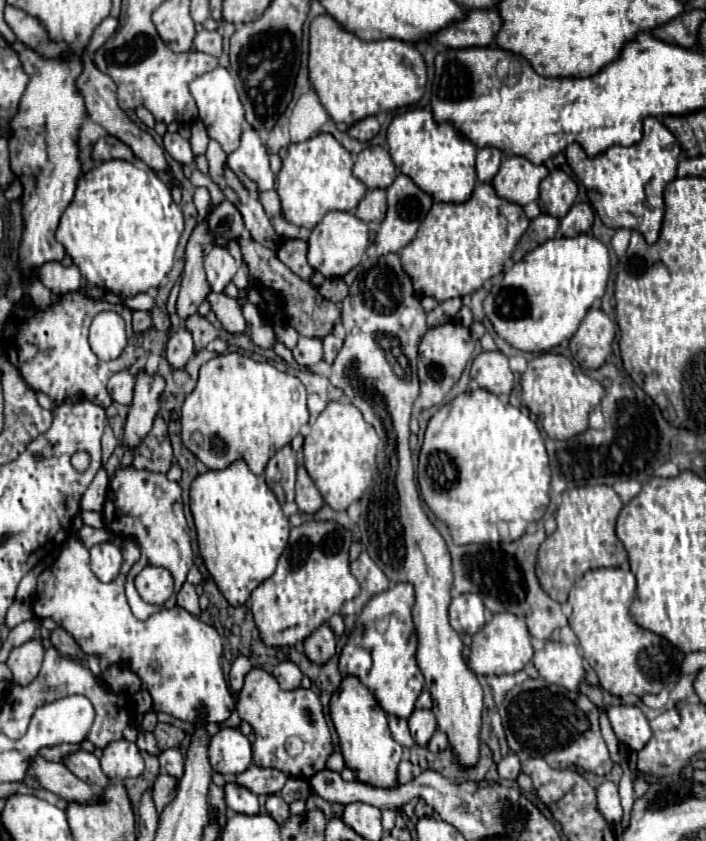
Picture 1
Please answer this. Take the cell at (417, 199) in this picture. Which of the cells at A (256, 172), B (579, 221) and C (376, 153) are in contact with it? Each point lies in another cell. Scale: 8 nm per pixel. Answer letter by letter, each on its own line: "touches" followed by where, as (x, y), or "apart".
A: apart
B: apart
C: touches (393, 181)

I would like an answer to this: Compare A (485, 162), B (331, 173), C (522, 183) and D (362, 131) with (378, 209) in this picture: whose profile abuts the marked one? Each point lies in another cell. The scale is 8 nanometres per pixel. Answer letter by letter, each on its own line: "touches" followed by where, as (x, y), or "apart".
A: apart
B: touches (361, 200)
C: apart
D: apart

